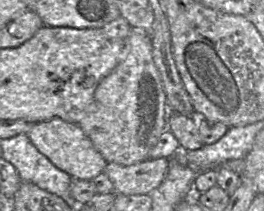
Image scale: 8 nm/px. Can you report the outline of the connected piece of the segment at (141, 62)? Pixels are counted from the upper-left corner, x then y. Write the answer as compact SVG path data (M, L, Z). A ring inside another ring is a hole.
M133 27L127 41L128 53L115 69L100 81L94 93L94 100L90 104L90 113L77 124L107 163L113 162L123 166L151 158L151 150L160 136L168 130L170 117L166 94L153 60L151 36L144 30Z

